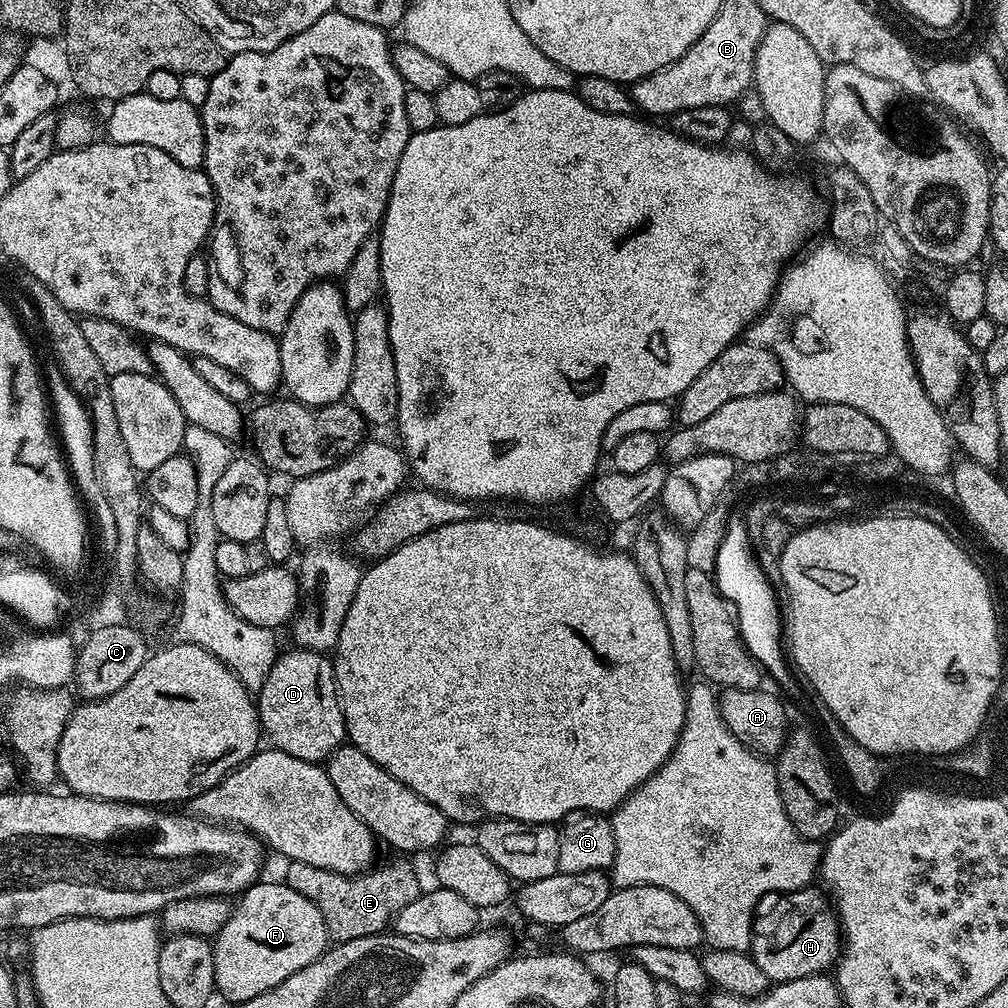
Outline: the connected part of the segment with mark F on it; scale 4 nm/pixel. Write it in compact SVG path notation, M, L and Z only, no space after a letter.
M257 882L245 888L237 900L240 901L235 901L232 912L226 918L226 924L211 941L211 945L216 992L233 1000L233 1005L239 1006L242 1002L278 986L290 974L313 964L329 947L330 937L326 922L322 922L322 914L318 914L318 906L314 906L310 898L302 898L302 894L298 894L298 890L294 890L286 882Z

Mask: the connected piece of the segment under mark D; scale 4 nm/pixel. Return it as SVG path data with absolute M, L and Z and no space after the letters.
M299 646L289 649L289 652L281 651L277 655L265 684L259 690L260 727L271 747L294 754L294 758L302 758L311 764L320 764L327 761L333 750L346 740L344 712L340 709L340 694L336 690L336 670L333 661L325 653Z

